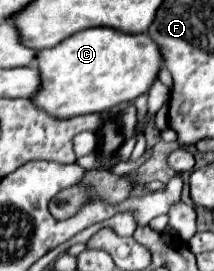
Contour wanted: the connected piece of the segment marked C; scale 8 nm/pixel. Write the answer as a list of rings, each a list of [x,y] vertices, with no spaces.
[[[90,28],[90,30],[84,30],[84,32],[76,32],[68,40],[62,40],[56,48],[40,50],[36,54],[36,60],[38,60],[38,72],[40,72],[40,92],[36,92],[36,96],[32,96],[30,100],[32,100],[32,104],[40,104],[40,108],[44,108],[44,112],[52,112],[52,116],[60,116],[60,118],[64,118],[64,116],[82,116],[84,112],[106,112],[106,110],[114,108],[120,102],[136,100],[140,94],[148,92],[148,88],[156,80],[156,74],[158,74],[160,64],[162,64],[158,48],[156,48],[156,44],[152,42],[152,38],[148,34],[122,34],[122,32],[112,30],[112,28]]]

